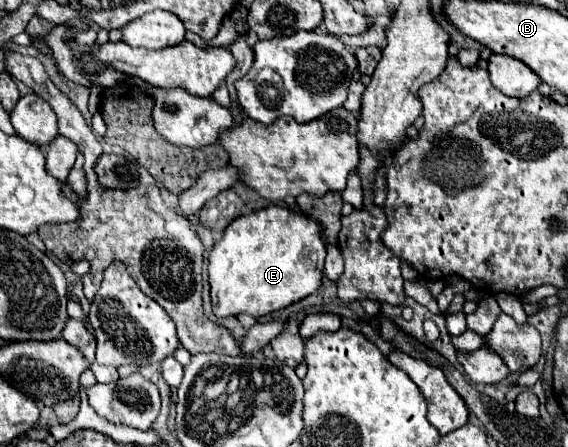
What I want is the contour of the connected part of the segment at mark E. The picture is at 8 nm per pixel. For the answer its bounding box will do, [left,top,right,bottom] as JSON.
[208,205,326,319]

